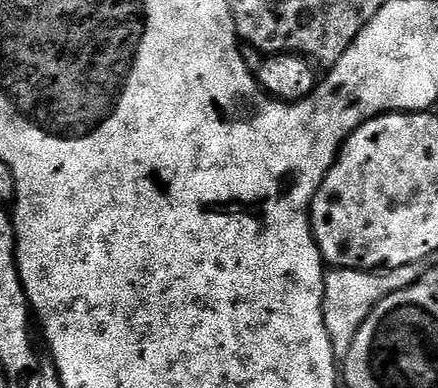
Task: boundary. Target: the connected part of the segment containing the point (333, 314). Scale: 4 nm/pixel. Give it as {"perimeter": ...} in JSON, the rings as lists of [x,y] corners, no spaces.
{"perimeter":[[[421,263],[406,264],[393,270],[337,270],[329,269],[324,275],[324,319],[326,332],[330,332],[330,344],[334,348],[337,359],[343,360],[350,352],[350,344],[354,344],[354,336],[358,336],[358,328],[370,316],[370,312],[382,299],[398,292],[402,288],[410,288],[420,278]]]}

